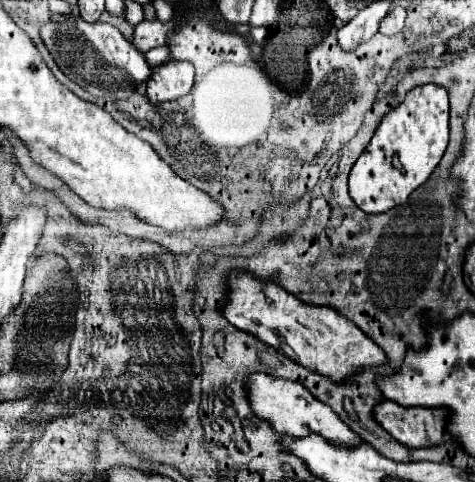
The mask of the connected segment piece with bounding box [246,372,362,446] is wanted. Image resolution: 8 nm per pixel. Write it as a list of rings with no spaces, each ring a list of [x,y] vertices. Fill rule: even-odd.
[[[252,372],[246,374],[246,394],[250,402],[250,410],[260,418],[266,420],[270,426],[274,426],[276,432],[292,436],[292,438],[302,438],[308,434],[320,434],[322,438],[330,440],[332,444],[342,444],[342,446],[356,446],[360,444],[360,436],[354,434],[338,416],[336,412],[316,400],[302,384],[286,380],[286,378],[276,378],[268,376],[266,372]]]

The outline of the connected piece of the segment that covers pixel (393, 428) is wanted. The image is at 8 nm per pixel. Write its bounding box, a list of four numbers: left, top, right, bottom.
[374,400,448,448]

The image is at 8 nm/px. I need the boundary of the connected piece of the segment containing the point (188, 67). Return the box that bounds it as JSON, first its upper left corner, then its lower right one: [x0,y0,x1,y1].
[148,60,194,102]

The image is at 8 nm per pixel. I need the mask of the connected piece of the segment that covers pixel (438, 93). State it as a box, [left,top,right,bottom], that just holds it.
[350,84,448,214]

